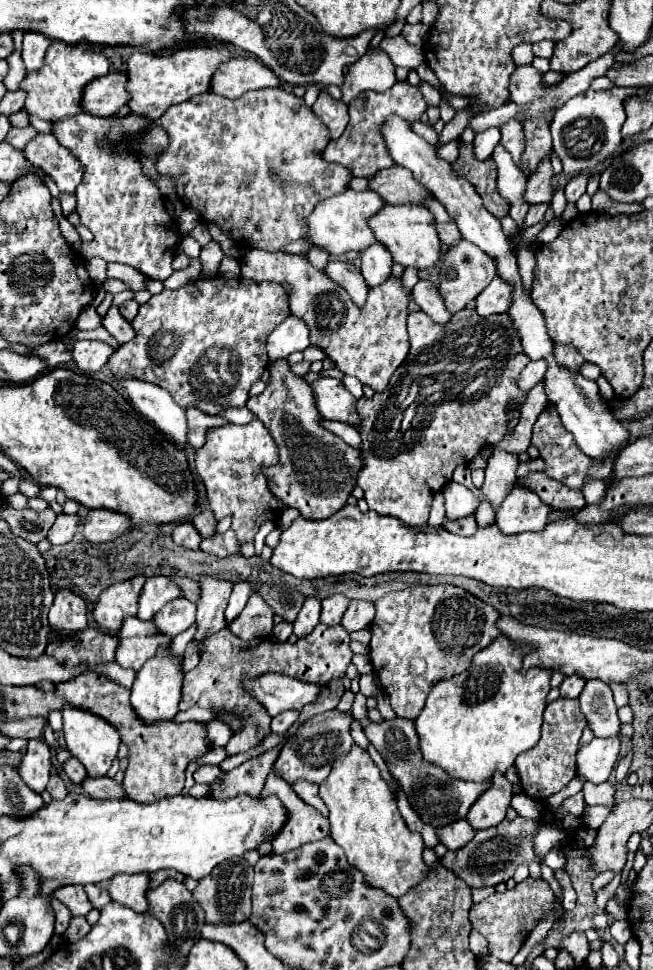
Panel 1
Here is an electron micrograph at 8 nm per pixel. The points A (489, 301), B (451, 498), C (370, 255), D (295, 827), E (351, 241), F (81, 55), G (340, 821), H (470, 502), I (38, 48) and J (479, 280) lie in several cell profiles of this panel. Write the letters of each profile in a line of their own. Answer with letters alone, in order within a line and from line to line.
A
B H
C
D
E
F
G
I
J

